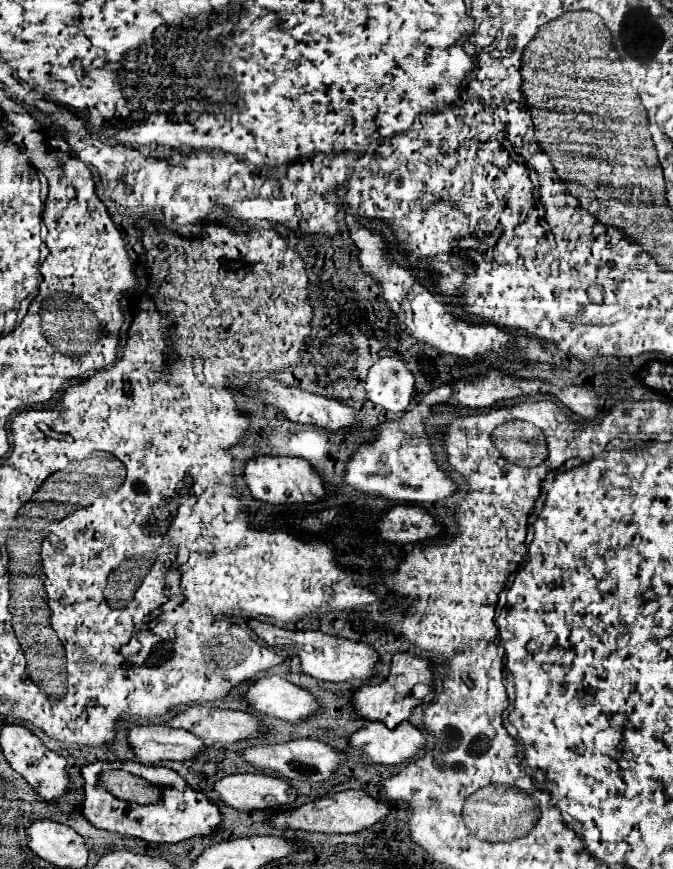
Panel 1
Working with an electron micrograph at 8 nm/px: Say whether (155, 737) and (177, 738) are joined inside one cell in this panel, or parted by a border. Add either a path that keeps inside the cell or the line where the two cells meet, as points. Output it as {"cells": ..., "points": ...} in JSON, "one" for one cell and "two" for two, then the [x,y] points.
{"cells":"one","points":[[166,739]]}

